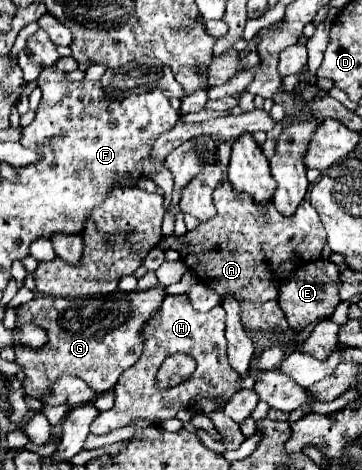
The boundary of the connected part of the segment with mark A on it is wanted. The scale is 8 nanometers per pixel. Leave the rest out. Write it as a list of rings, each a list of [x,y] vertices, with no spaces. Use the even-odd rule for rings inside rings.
[[[224,182],[214,192],[214,206],[218,214],[198,224],[184,236],[164,236],[160,250],[178,250],[188,264],[190,256],[196,256],[192,270],[206,286],[212,286],[220,298],[232,296],[240,302],[242,324],[254,334],[276,336],[288,330],[286,316],[278,306],[278,278],[290,276],[300,262],[320,258],[322,246],[326,244],[326,232],[318,218],[316,208],[308,198],[298,206],[296,214],[282,216],[274,204],[258,210],[258,204],[250,196],[234,196],[230,182]]]

